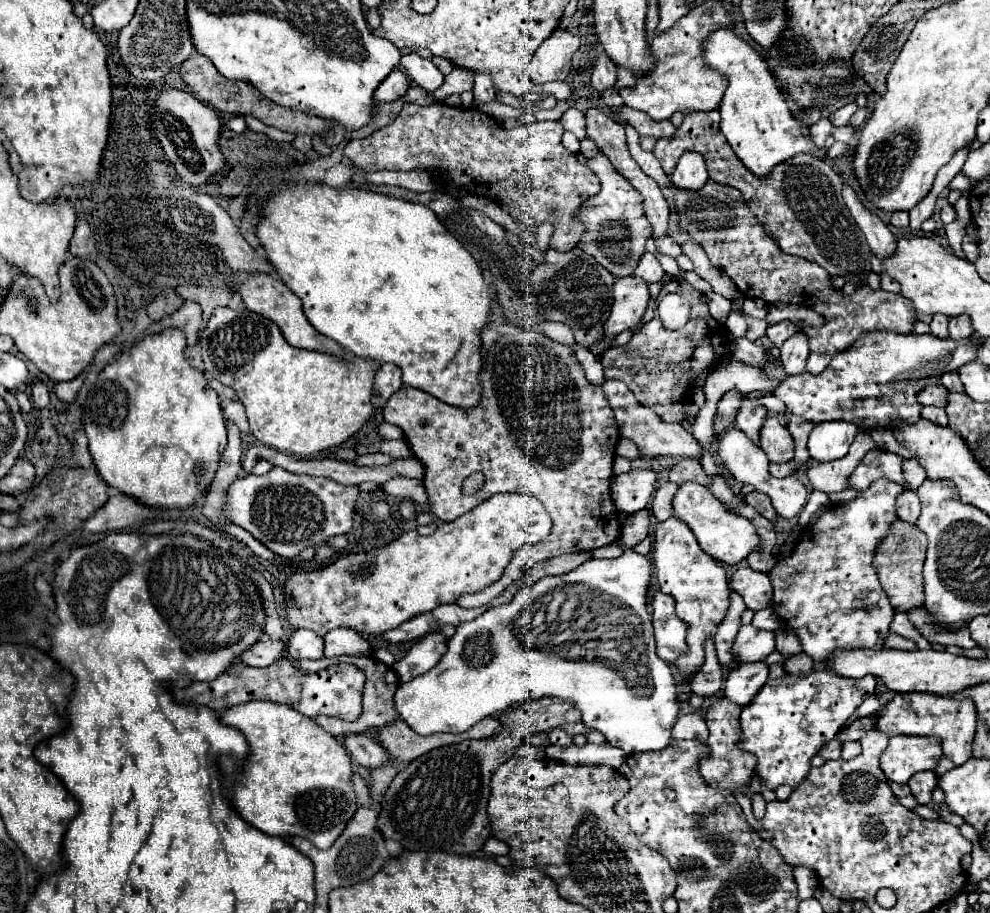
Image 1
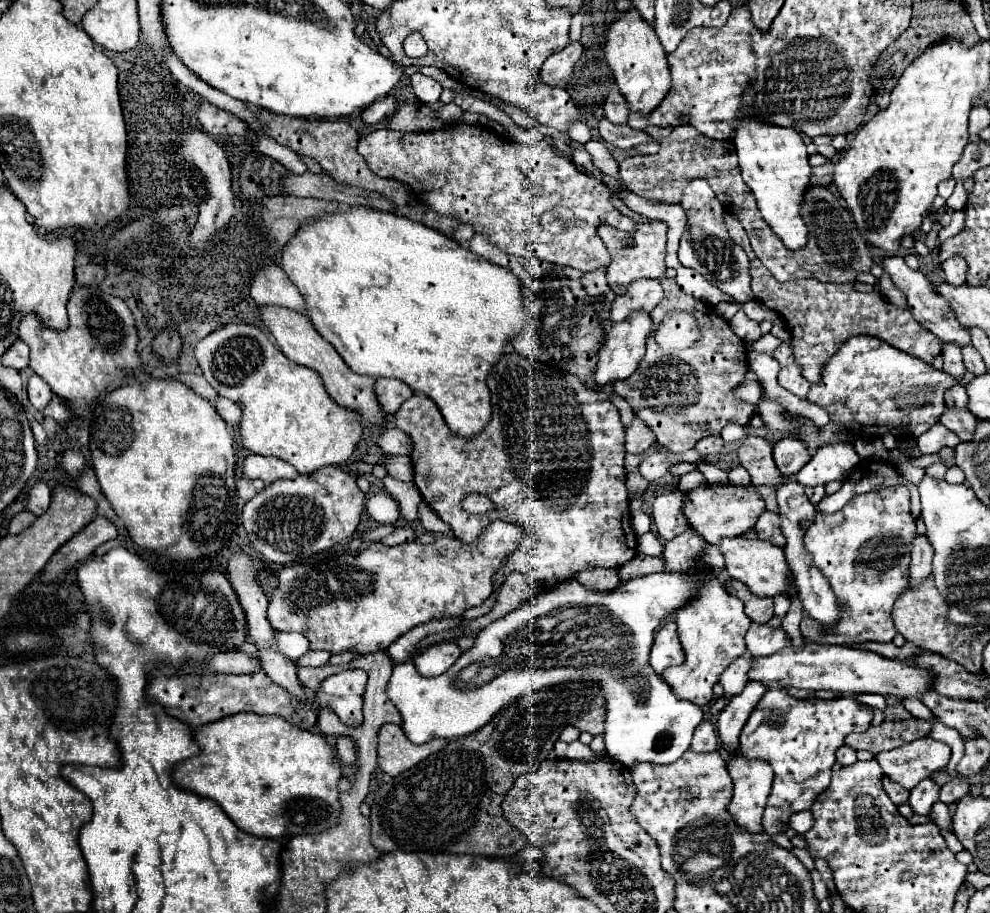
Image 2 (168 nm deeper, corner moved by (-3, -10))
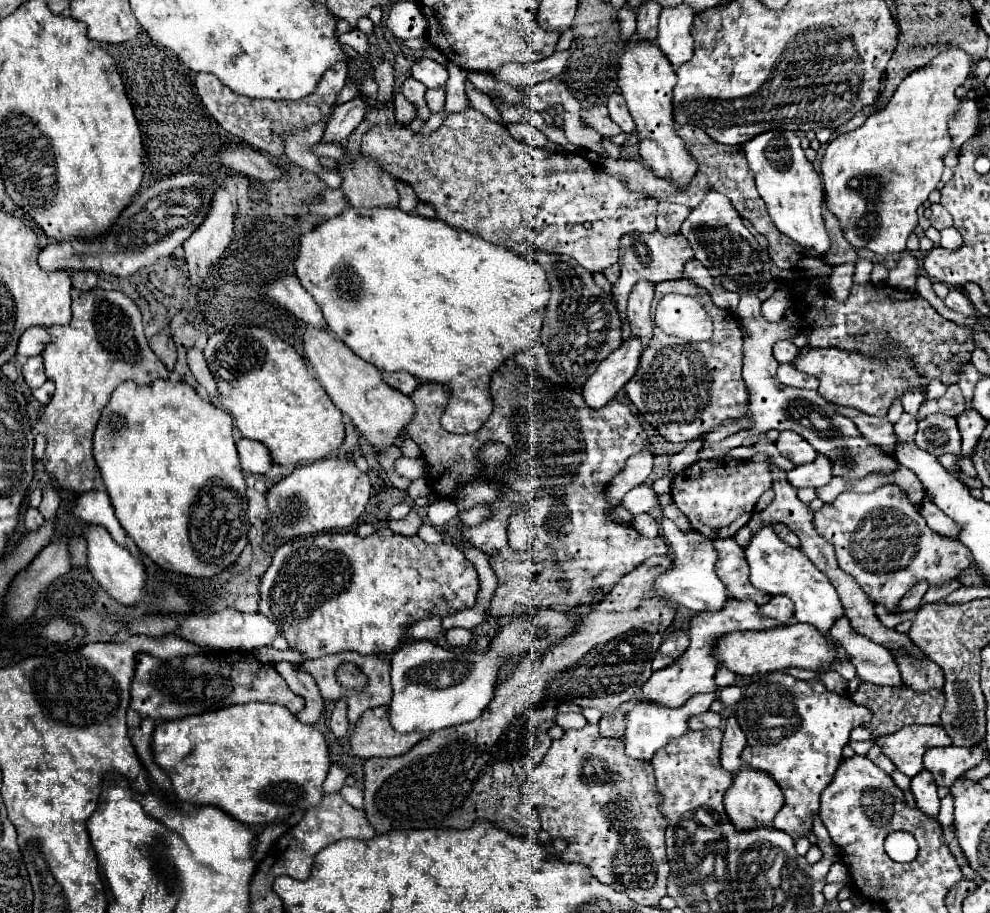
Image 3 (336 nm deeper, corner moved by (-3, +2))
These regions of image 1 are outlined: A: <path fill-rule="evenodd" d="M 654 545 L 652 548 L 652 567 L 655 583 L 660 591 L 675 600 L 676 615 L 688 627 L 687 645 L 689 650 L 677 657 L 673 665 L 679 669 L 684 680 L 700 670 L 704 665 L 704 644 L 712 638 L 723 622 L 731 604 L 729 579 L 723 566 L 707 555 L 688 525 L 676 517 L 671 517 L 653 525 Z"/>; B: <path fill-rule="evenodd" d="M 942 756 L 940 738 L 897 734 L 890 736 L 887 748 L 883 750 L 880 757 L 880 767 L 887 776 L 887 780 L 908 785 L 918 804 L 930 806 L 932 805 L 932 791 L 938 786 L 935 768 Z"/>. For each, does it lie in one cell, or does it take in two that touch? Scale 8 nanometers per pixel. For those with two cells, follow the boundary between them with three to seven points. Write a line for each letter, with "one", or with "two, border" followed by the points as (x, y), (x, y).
A: one
B: two, border (934, 770), (921, 770), (906, 784)

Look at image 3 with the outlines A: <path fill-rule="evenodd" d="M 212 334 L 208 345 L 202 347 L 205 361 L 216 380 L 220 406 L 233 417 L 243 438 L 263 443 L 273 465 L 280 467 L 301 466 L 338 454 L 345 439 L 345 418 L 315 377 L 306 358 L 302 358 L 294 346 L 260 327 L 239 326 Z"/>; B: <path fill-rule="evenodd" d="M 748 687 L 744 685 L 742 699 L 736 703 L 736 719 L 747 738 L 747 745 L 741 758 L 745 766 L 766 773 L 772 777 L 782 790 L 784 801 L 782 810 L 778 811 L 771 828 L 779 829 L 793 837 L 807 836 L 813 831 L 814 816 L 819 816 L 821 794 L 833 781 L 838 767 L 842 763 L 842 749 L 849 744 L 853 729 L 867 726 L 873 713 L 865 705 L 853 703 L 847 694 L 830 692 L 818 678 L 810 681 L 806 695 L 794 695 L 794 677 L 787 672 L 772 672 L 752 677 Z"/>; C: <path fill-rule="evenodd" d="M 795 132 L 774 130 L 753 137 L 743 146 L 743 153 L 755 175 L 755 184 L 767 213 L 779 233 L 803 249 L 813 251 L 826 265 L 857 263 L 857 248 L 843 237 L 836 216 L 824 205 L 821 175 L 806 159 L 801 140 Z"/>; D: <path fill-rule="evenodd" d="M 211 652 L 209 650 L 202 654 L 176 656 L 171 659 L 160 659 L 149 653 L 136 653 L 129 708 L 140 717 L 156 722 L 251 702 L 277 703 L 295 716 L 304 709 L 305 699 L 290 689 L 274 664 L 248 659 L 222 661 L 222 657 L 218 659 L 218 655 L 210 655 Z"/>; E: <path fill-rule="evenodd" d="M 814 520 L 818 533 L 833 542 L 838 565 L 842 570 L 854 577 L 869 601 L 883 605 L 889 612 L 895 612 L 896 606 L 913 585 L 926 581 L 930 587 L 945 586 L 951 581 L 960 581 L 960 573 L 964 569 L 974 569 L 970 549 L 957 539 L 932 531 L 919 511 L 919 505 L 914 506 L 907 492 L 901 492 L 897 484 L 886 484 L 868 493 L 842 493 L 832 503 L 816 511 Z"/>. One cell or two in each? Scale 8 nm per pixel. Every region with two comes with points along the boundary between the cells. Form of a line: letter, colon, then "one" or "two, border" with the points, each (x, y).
A: one
B: one
C: two, border (824, 205), (822, 207), (822, 218), (830, 239), (830, 245), (827, 251), (820, 257)
D: one
E: one

